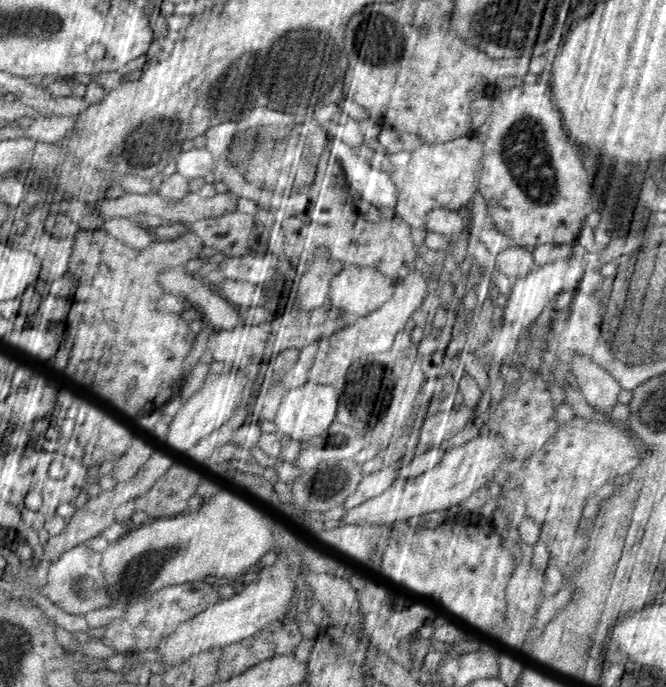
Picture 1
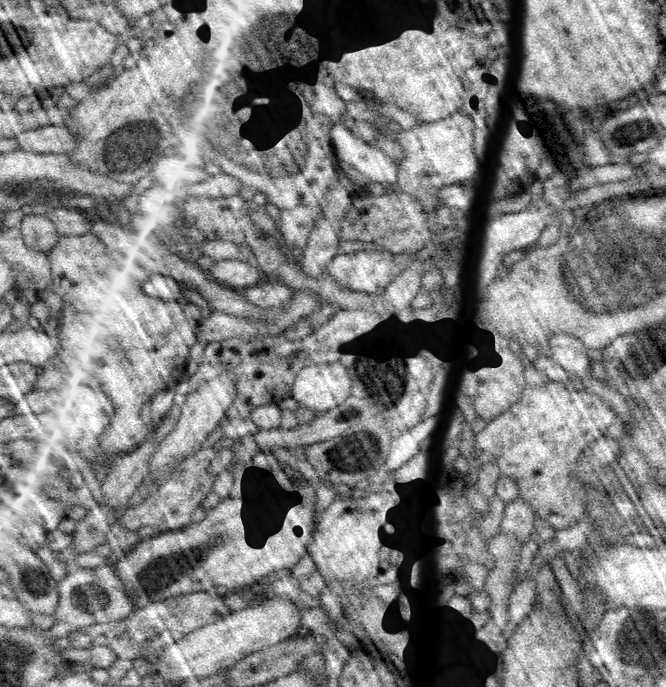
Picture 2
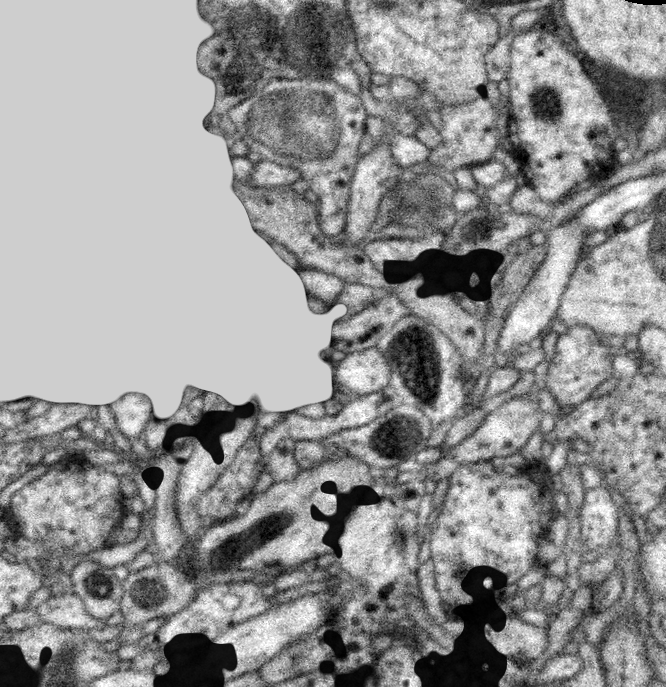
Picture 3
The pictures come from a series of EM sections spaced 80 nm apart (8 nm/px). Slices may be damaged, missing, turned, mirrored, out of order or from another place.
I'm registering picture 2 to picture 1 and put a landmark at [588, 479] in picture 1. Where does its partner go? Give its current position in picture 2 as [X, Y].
[562, 434]

